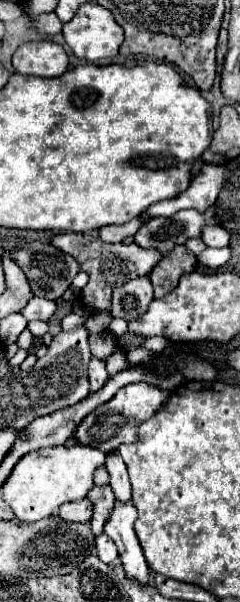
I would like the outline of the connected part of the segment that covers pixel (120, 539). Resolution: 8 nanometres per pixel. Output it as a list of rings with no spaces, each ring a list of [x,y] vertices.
[[[115,503],[115,509],[105,525],[105,533],[113,539],[119,549],[119,561],[127,579],[137,581],[139,585],[149,583],[149,567],[143,555],[143,549],[133,531],[137,509],[133,503]]]

